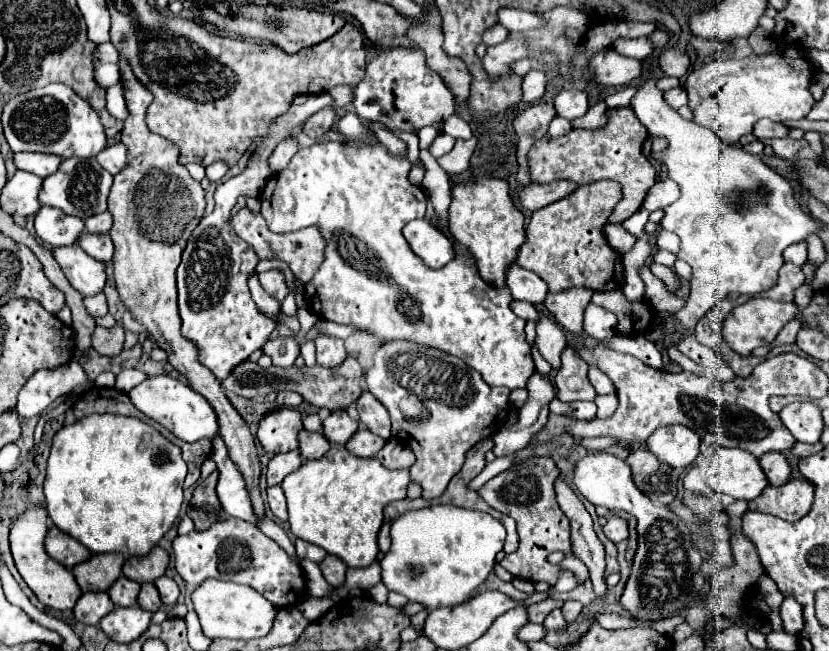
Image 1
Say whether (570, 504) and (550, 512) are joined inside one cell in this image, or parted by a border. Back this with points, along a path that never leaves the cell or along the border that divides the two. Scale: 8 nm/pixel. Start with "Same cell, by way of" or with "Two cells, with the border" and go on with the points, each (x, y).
Two cells, with the border (561, 475), (557, 478), (555, 484), (556, 499), (561, 510), (570, 520), (573, 552), (575, 556), (578, 556), (586, 564), (590, 574), (589, 579)

